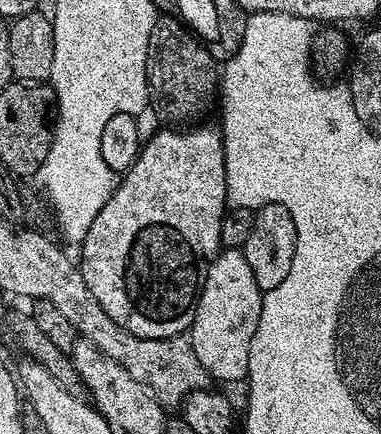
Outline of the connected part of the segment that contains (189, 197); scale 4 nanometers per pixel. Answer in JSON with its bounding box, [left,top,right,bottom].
[78,126,228,338]

